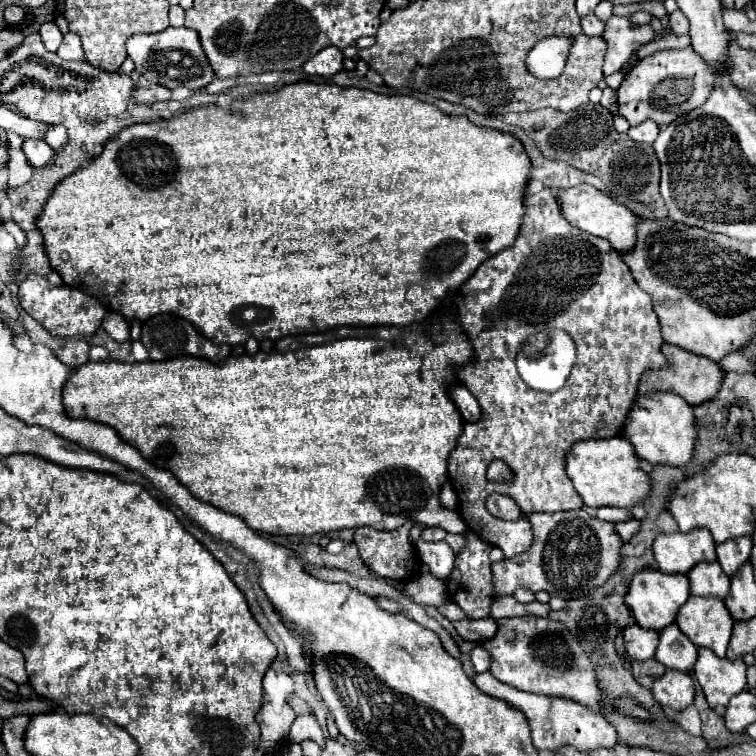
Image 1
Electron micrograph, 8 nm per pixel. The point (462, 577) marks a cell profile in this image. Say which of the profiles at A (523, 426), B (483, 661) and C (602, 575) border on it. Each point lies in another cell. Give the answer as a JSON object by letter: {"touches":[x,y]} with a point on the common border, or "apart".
{"A":{"touches":[481,537]},"B":"apart","C":{"touches":[492,579]}}

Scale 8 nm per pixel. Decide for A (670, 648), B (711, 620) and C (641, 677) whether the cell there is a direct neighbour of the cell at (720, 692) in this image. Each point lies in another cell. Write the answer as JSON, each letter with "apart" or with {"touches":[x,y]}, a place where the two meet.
{"A":{"touches":[697,657]},"B":{"touches":[712,651]},"C":"apart"}

